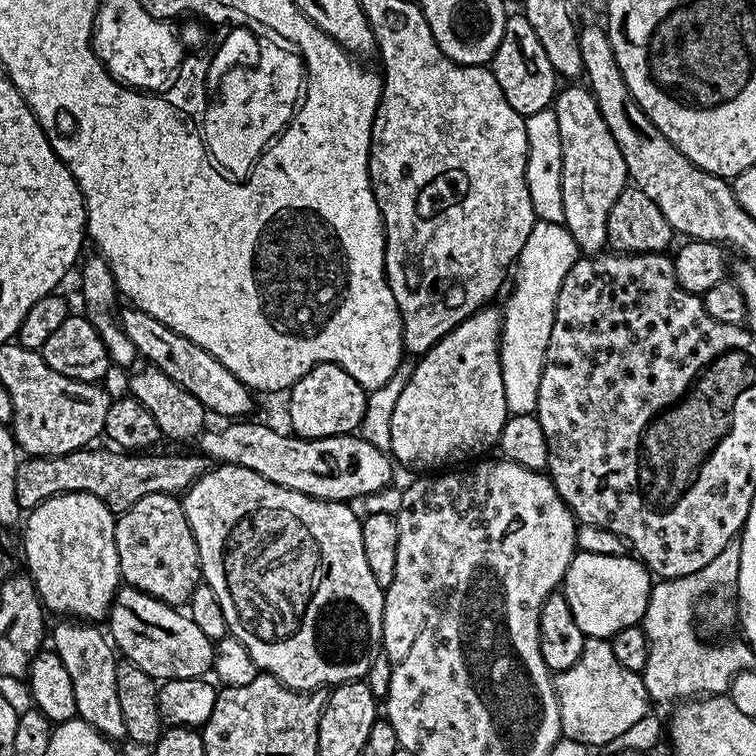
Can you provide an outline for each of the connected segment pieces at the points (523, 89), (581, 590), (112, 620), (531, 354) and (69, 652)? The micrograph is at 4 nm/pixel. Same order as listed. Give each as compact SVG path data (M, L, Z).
M509 15L505 19L502 42L498 42L490 67L494 78L498 78L498 86L502 86L502 94L506 94L506 102L510 102L520 116L526 118L530 114L538 114L553 103L558 91L558 77L550 58L546 58L546 49L542 42L538 42L538 34L534 34L524 15Z
M577 551L564 575L562 591L585 637L610 638L626 626L641 623L653 583L652 573L631 555L614 557Z
M122 586L116 591L116 597L112 600L112 609L108 611L106 617L111 643L115 645L119 655L127 663L146 670L146 674L150 674L153 680L157 682L195 680L207 677L214 668L214 641L206 638L206 634L202 634L202 630L198 630L198 626L193 622L191 615L184 613L183 616L180 612L183 611L179 607L162 602L142 590Z
M537 220L535 226L530 230L530 238L526 238L526 246L522 246L520 257L516 259L514 265L514 280L516 276L516 285L512 288L512 293L508 296L508 301L502 304L502 319L500 321L500 365L502 366L502 386L506 390L506 406L509 413L526 416L536 411L536 403L538 402L538 382L542 382L542 366L546 358L546 346L550 342L550 330L554 326L554 306L558 302L558 290L562 290L562 282L566 279L566 274L570 274L570 266L574 266L574 262L581 255L580 247L574 242L574 238L568 233L563 223L555 224L554 222L546 222L545 220Z
M68 618L59 622L61 624L53 632L51 629L50 644L52 640L51 647L62 658L66 670L70 673L70 682L74 682L77 717L94 726L109 740L123 741L126 737L126 722L122 722L122 709L118 702L118 656L109 637L96 629L99 627L88 622L73 622Z

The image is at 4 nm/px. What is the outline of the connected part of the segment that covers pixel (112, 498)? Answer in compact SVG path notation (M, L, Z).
M96 447L79 448L76 452L61 456L34 456L21 459L16 465L16 477L14 478L14 494L21 510L34 509L43 500L49 500L52 496L61 496L63 492L85 492L94 494L94 498L101 500L113 514L119 514L130 506L134 506L134 502L150 494L176 496L187 492L190 485L206 475L210 467L208 457L196 450L193 452L160 452L157 456L150 456L154 454L137 454L127 450L113 450L111 447L108 447L109 449Z

